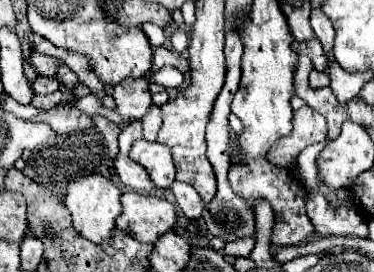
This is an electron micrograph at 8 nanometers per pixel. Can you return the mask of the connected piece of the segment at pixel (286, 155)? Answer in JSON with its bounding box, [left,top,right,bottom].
[269,106,327,166]

